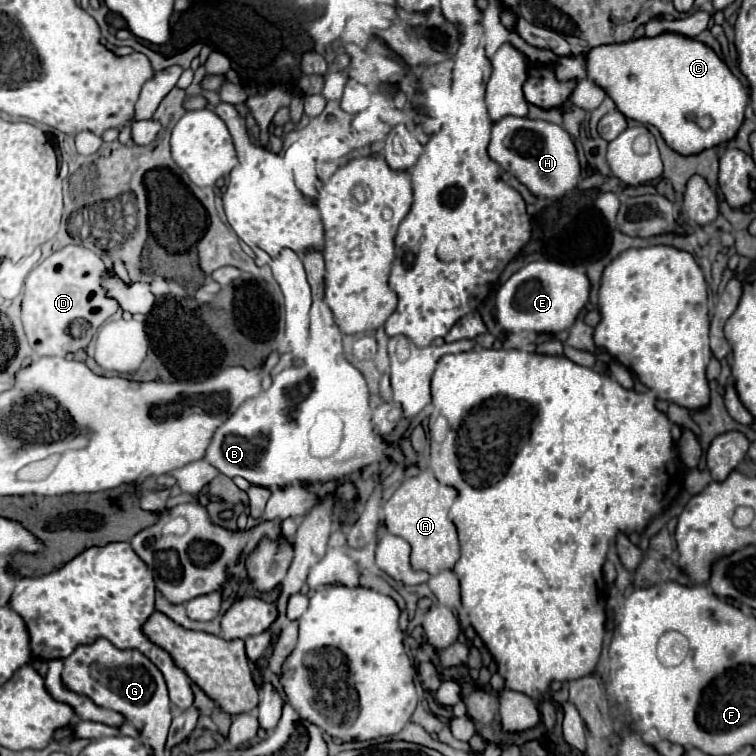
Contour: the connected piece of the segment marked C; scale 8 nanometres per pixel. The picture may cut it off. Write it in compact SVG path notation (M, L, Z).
M660 34L656 38L630 40L618 46L598 46L590 50L586 58L586 72L592 82L608 92L626 118L656 126L662 138L680 154L698 154L702 148L712 148L720 142L732 140L744 122L744 108L748 104L744 86L712 48L680 34Z

